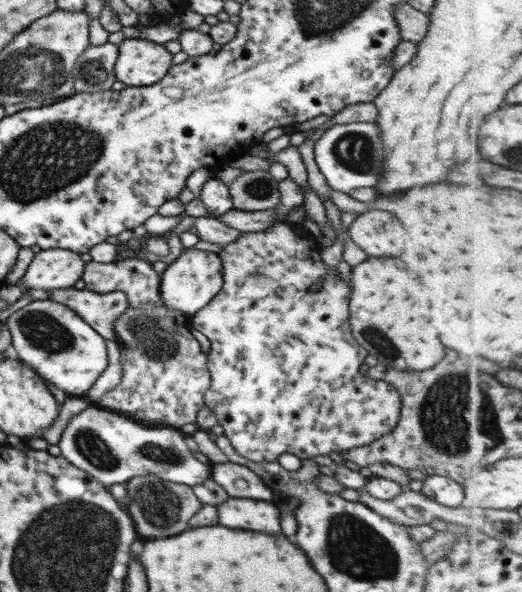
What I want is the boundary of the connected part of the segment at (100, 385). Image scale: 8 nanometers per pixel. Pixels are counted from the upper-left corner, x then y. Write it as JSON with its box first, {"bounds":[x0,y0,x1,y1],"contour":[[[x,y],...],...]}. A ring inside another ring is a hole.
{"bounds":[85,340,121,400],"contour":[[[103,340],[107,353],[107,366],[85,393],[89,400],[99,400],[101,395],[119,385],[121,381],[120,352],[115,341]]]}

